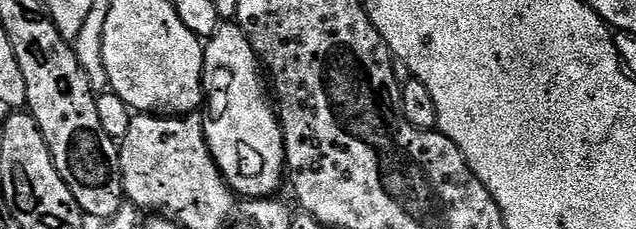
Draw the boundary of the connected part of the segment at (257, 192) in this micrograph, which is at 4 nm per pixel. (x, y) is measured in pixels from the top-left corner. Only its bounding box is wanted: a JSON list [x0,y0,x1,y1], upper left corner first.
[204,24,287,200]

